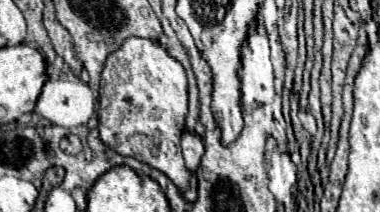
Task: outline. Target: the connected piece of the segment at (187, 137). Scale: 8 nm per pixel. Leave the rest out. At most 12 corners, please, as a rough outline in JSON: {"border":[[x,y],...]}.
{"border":[[192,130],[182,132],[182,154],[192,172],[200,166],[204,142]]}

